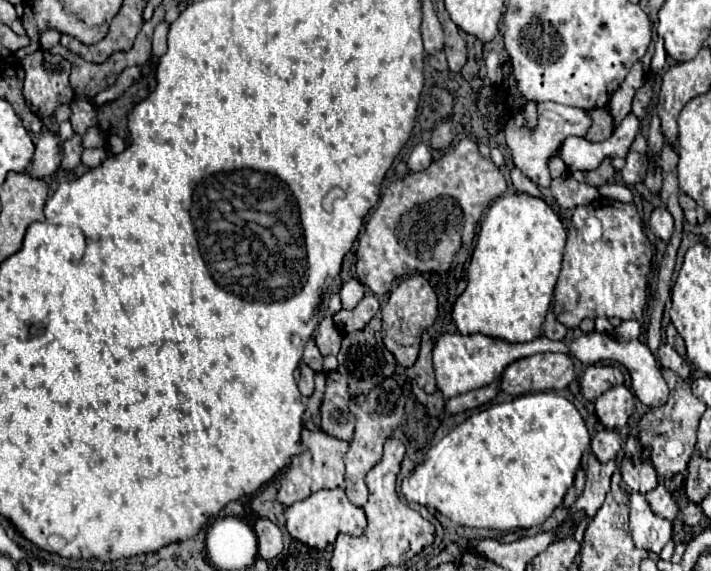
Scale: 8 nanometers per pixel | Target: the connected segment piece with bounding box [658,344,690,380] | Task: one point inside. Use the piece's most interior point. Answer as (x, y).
(668, 356)

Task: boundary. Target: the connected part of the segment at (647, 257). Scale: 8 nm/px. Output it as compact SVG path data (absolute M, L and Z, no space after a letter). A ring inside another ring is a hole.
M598 198L588 206L578 206L572 214L572 226L568 230L568 242L562 260L562 272L554 292L554 312L558 320L568 328L578 328L584 318L620 318L642 320L646 306L646 286L652 264L652 246L644 234L642 218L636 204ZM588 216L596 216L602 222L604 234L598 242L586 244L582 240L582 226Z

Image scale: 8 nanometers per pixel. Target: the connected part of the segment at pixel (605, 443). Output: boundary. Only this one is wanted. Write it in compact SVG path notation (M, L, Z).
M600 430L592 438L592 452L600 462L614 460L622 452L622 446L624 446L624 442L622 442L620 434L614 430Z

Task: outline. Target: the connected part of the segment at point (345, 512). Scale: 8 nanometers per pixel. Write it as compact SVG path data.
M332 488L332 490L314 492L312 496L288 506L284 516L286 516L288 534L292 538L300 540L302 544L306 544L310 548L318 548L318 550L324 550L328 544L332 544L340 532L352 534L352 536L360 536L364 532L364 528L366 528L364 510L354 506L346 498L344 488Z

